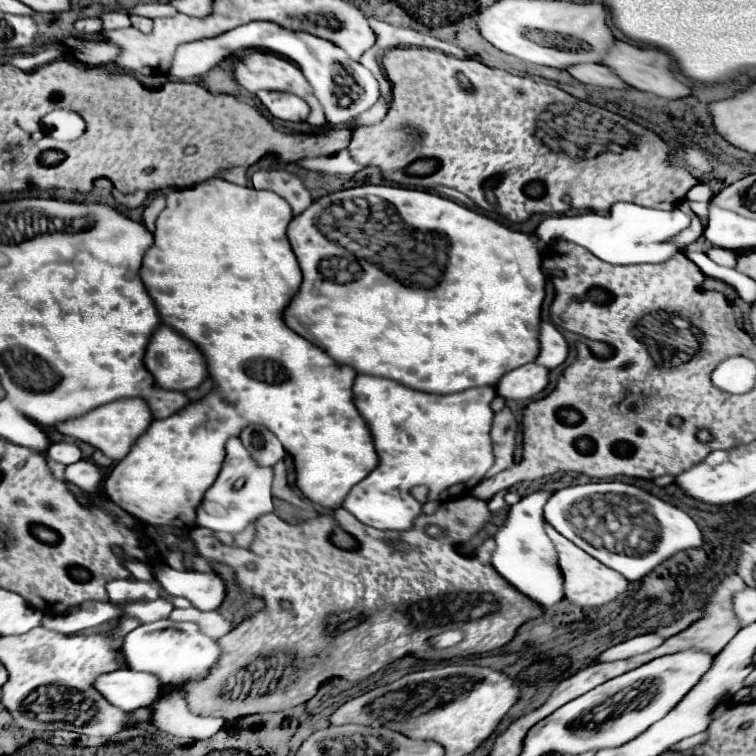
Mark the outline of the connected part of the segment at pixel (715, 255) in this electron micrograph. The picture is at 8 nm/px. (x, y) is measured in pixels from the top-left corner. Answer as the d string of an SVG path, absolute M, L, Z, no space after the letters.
M709 248L707 256L721 266L735 264L735 260L737 260L737 254L733 254L733 250L725 250L725 248Z

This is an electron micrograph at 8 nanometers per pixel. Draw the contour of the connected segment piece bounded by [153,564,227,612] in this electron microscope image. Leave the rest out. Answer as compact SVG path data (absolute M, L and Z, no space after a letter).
M167 564L155 566L153 576L173 596L187 598L199 612L217 612L227 596L227 584L219 572L183 574Z

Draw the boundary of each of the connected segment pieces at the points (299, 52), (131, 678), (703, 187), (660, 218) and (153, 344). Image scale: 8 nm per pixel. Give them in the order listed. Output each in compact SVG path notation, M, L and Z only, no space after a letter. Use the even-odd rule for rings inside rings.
M249 22L249 24L237 26L237 28L221 34L221 36L215 36L215 38L195 40L195 42L187 42L187 44L177 46L175 58L173 58L173 66L169 70L169 76L179 78L179 80L191 80L195 76L203 76L213 66L223 62L227 56L239 54L241 50L269 50L269 52L275 52L275 54L285 56L287 60L295 62L303 70L305 78L313 86L315 96L319 98L321 106L325 108L325 116L327 116L329 126L341 126L341 124L351 122L357 114L369 110L379 100L381 92L379 92L379 82L375 80L375 76L365 66L361 66L359 62L353 62L345 54L345 50L341 50L339 46L333 46L333 42L325 42L323 38L317 38L317 36L313 36L309 32L285 30L283 26L277 26L275 22ZM339 68L349 68L349 74L353 74L355 82L361 88L359 98L355 102L351 102L347 108L339 106L339 102L335 98L335 92L333 92L333 86L335 86L333 78L335 78Z
M121 668L109 674L103 674L95 680L95 688L117 708L125 712L149 710L159 702L167 690L161 686L161 680L149 672L137 672Z
M699 184L699 186L691 188L689 194L687 194L687 200L701 200L701 202L707 202L709 198L713 198L713 190L711 190L707 184Z
M619 202L613 206L611 214L587 212L587 214L575 214L575 216L547 216L537 224L535 234L545 244L551 244L553 240L567 240L587 248L597 258L609 264L627 266L627 264L647 264L647 262L657 264L657 262L669 260L677 250L681 250L675 244L671 244L669 238L681 232L683 228L687 228L689 224L691 224L691 218L679 208L665 212L665 210Z
M161 324L159 328L151 336L151 342L149 342L147 354L145 354L145 366L153 374L157 386L161 386L165 390L179 390L179 392L197 388L207 378L205 356L201 356L195 342L189 342L185 336L181 336L171 326Z

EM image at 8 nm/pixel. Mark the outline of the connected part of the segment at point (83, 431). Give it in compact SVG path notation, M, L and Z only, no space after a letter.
M133 398L133 400L117 400L111 404L99 406L99 408L91 410L89 414L85 414L83 418L55 426L55 430L59 430L65 436L83 440L83 442L95 446L97 450L101 450L113 462L119 462L121 458L125 458L125 454L129 454L133 442L147 430L149 424L151 424L151 412L149 412L147 404L139 398Z

